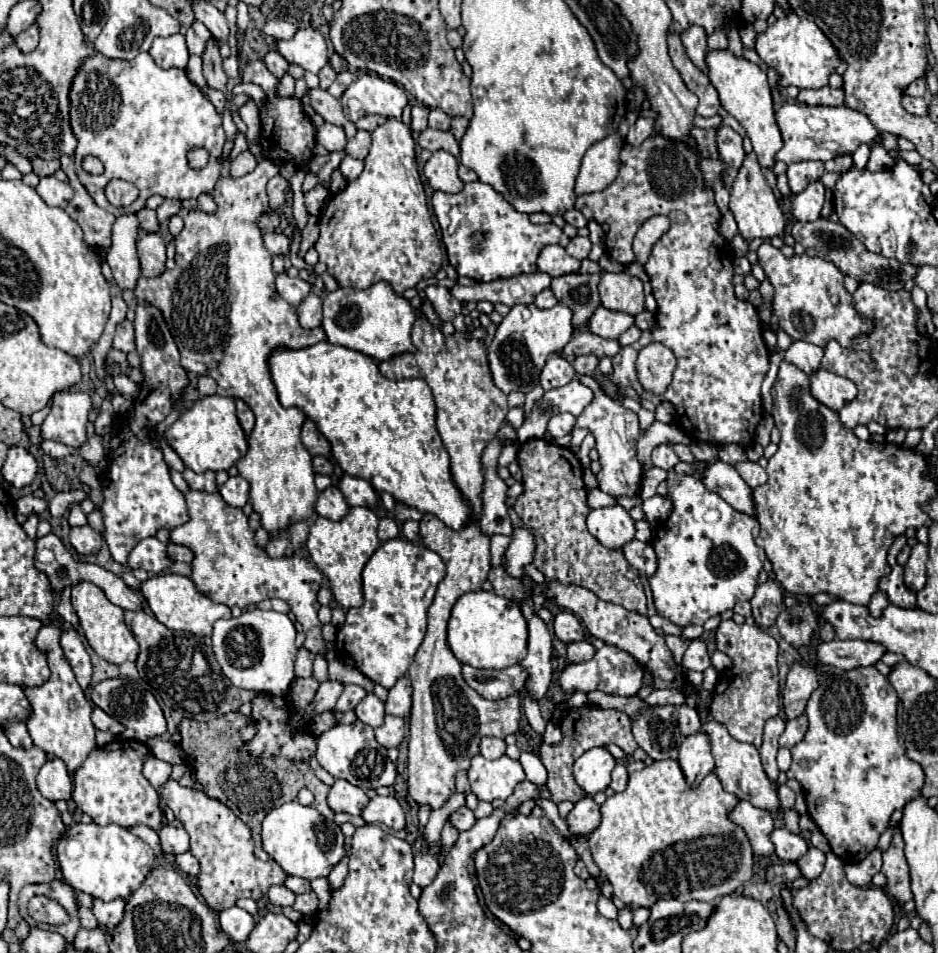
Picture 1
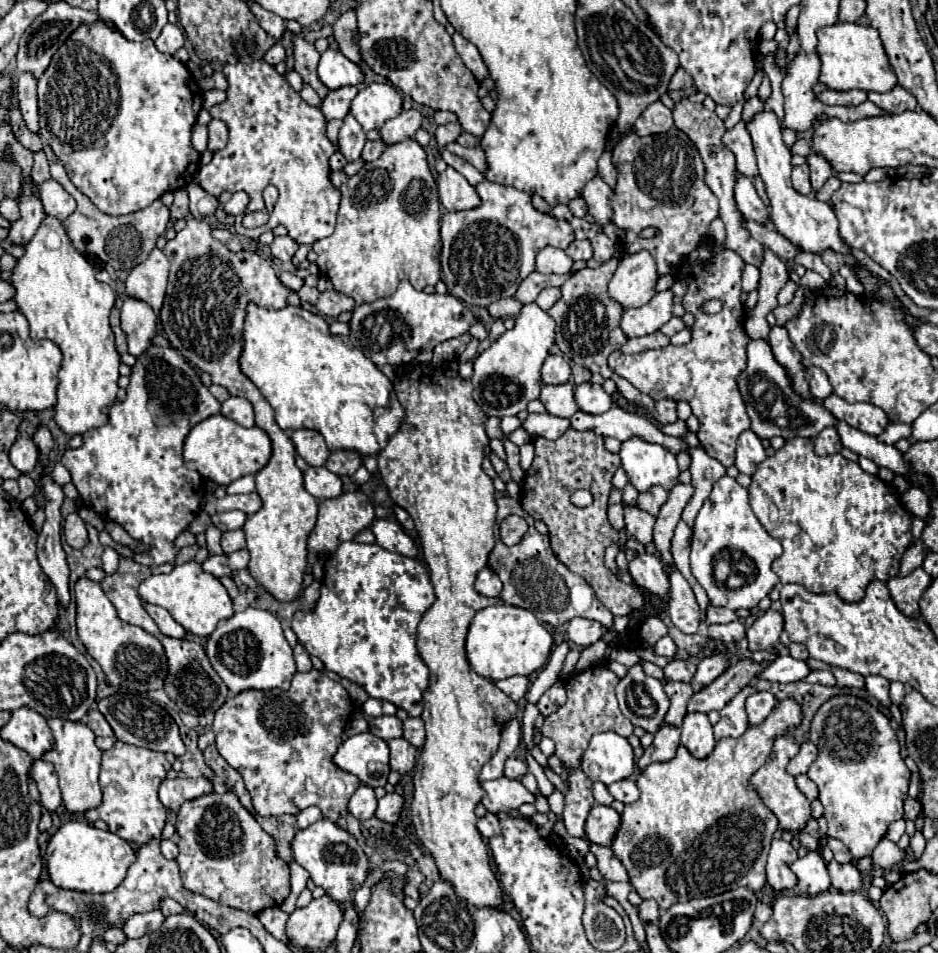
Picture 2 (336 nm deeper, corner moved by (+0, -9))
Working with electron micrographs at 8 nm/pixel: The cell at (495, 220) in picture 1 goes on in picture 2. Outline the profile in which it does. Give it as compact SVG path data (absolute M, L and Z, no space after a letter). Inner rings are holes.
M481 182L477 184L477 192L481 196L481 206L463 212L447 212L441 218L441 272L447 284L447 292L457 296L469 306L489 306L499 298L513 296L519 284L535 270L535 256L545 246L555 246L565 250L575 234L567 220L557 220L551 214L539 212L531 204L531 194L521 192L511 186L495 184L495 182Z

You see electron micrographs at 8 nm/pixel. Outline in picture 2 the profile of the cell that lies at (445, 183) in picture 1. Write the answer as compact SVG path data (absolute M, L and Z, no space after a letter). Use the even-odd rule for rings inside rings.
M447 168L445 172L441 172L437 178L437 184L439 184L441 204L447 212L471 210L481 204L475 188L455 168Z

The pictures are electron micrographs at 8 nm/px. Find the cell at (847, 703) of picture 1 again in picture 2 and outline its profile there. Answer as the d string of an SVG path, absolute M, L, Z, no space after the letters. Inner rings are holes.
M833 696L815 714L809 740L819 748L819 758L809 768L807 776L819 786L819 800L829 822L827 836L841 840L855 858L869 856L885 836L891 822L903 818L903 800L907 798L909 768L901 758L901 746L889 718L869 702L855 696Z

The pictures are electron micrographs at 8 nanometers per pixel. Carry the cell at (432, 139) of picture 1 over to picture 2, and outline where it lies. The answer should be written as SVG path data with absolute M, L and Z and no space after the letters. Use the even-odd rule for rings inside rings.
M453 142L453 144L447 144L445 148L447 148L449 152L453 152L453 154L457 154L459 158L467 160L469 164L473 164L479 172L487 172L487 158L485 158L485 152L483 152L479 146L463 148L463 146L459 146L457 142Z

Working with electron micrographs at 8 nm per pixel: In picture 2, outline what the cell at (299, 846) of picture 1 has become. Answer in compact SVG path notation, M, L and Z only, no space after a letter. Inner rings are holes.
M323 818L305 830L299 830L291 842L295 860L311 874L311 880L321 886L333 900L345 902L351 908L355 890L363 886L369 872L369 858L349 832L341 830L335 822Z

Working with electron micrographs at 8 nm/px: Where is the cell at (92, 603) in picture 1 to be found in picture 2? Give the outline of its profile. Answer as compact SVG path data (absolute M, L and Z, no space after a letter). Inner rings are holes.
M79 578L75 584L75 602L77 602L77 634L87 652L101 664L107 682L117 688L129 688L139 692L159 690L165 684L167 676L167 656L163 644L153 634L145 632L139 626L131 626L119 620L115 606L105 596L101 586L89 578Z

